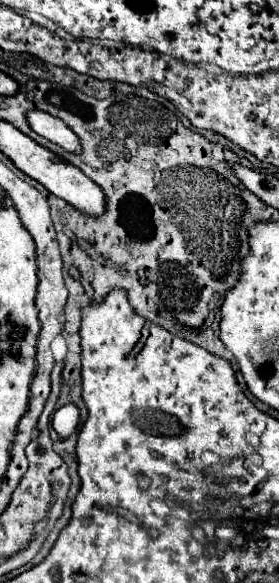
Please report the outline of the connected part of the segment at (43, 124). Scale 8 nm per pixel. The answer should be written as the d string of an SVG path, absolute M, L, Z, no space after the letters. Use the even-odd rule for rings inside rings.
M30 110L30 112L26 112L26 122L42 138L46 138L46 140L62 146L68 152L76 152L76 154L80 152L80 140L78 140L78 136L62 120L50 116L48 112Z

